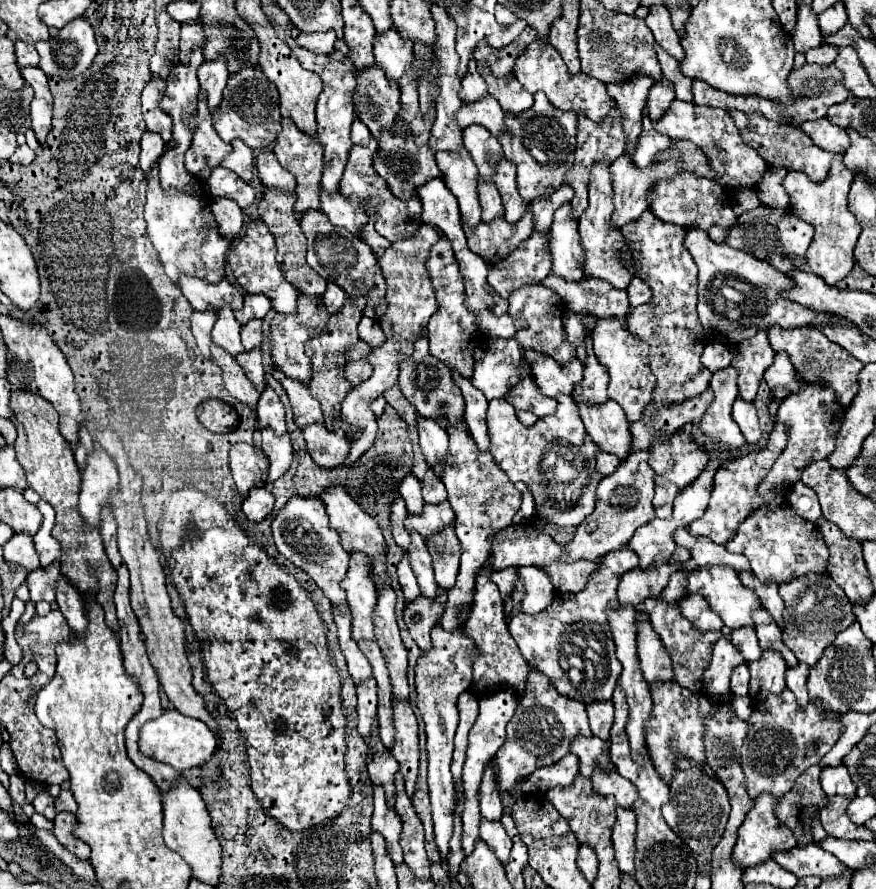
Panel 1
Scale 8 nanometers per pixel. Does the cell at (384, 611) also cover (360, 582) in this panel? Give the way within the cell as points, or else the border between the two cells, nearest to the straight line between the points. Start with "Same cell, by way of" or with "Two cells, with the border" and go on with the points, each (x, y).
Two cells, with the border (376, 641), (372, 615), (375, 611), (376, 589), (378, 586)

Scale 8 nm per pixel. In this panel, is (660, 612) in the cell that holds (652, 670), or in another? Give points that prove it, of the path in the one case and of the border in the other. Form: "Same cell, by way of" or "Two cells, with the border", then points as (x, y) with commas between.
Two cells, with the border (645, 615), (650, 617), (653, 630), (659, 634), (663, 641), (663, 646), (665, 646), (671, 657), (674, 681)

